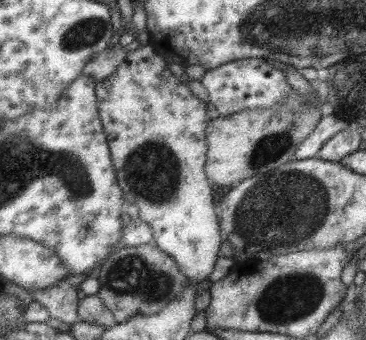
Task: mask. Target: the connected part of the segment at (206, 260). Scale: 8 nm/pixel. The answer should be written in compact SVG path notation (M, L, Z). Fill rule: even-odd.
M150 43L128 52L114 73L102 81L96 81L95 98L126 205L136 205L138 219L151 227L152 244L169 255L188 280L200 282L208 279L223 237L214 211L216 204L212 202L212 183L204 169L207 154L205 129L211 120L206 115L205 103L190 92L187 84L180 82Z

